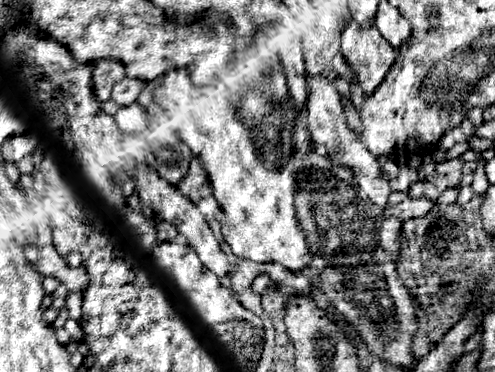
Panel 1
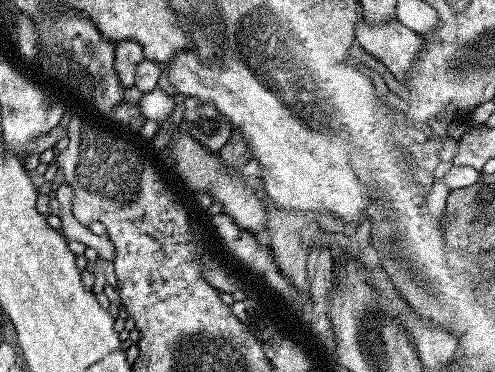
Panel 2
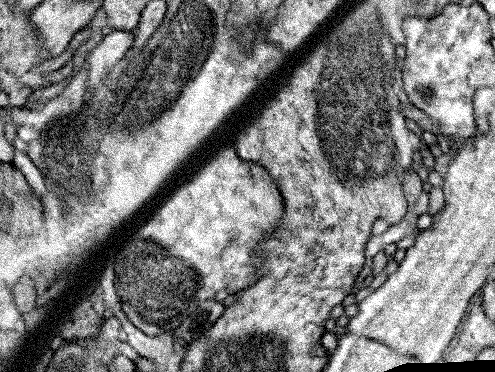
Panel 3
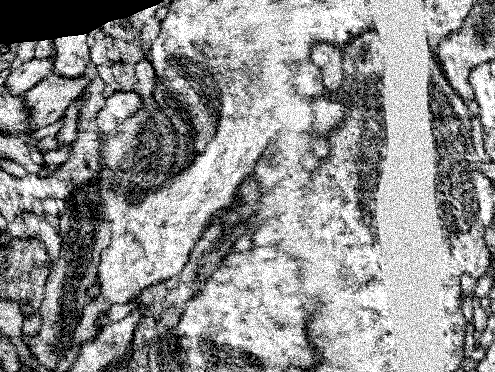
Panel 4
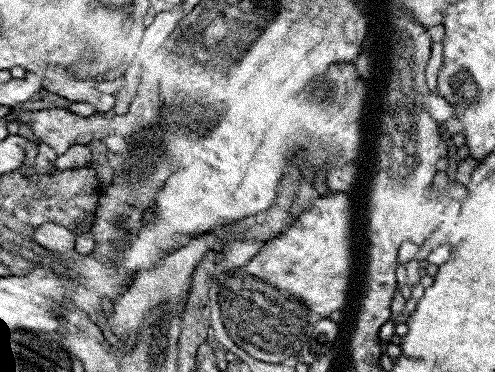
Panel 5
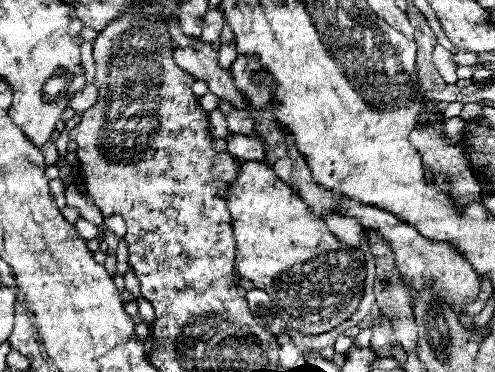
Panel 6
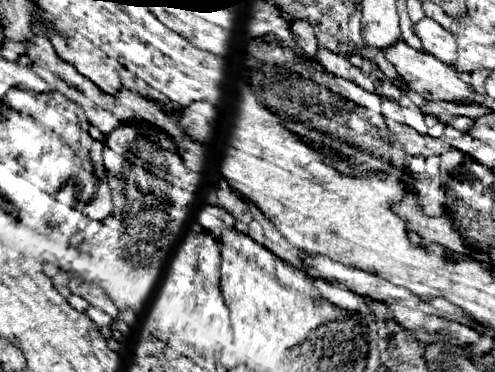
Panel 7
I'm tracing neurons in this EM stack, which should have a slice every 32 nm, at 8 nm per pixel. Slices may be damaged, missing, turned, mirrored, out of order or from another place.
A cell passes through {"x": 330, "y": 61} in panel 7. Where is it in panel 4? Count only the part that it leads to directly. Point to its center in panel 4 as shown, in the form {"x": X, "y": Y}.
{"x": 121, "y": 105}

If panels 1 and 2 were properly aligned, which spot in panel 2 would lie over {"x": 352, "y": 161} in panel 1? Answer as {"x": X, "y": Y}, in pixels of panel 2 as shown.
{"x": 400, "y": 133}

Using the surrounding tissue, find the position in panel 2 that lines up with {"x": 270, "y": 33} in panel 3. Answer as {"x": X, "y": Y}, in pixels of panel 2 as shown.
{"x": 181, "y": 40}

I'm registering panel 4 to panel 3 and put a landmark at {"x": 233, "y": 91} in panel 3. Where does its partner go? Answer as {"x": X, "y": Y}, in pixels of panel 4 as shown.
{"x": 250, "y": 131}

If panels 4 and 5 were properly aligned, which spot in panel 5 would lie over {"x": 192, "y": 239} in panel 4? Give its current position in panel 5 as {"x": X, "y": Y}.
{"x": 273, "y": 172}

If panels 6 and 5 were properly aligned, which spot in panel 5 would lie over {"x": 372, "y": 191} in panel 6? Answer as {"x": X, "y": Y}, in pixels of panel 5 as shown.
{"x": 210, "y": 217}

